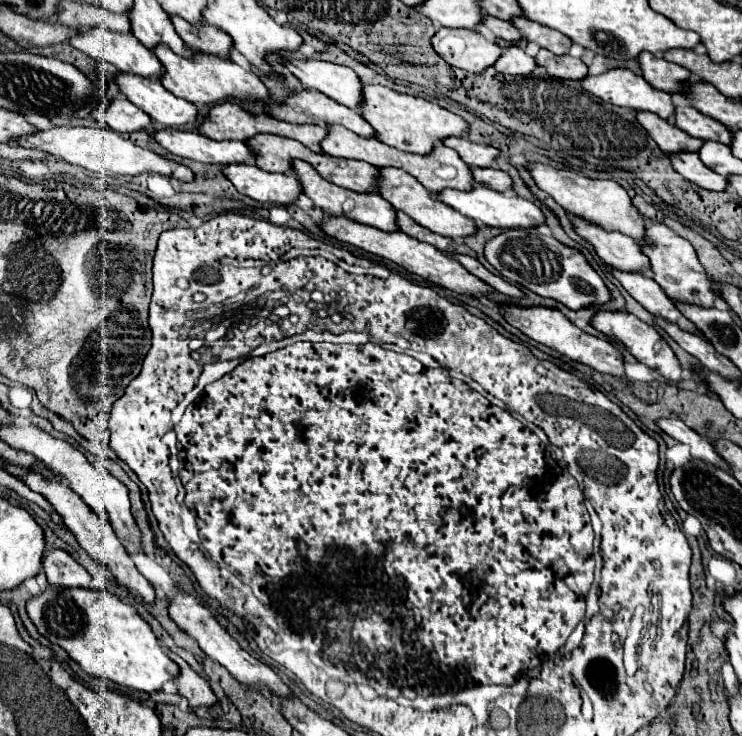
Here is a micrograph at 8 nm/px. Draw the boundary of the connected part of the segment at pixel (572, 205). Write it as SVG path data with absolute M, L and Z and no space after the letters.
M528 163L530 175L534 177L536 185L552 195L556 203L560 203L568 213L576 213L576 217L584 217L584 221L592 221L594 225L600 225L602 229L608 231L618 231L628 237L632 237L638 243L646 241L646 225L642 213L632 205L628 193L616 183L616 181L598 181L598 179L588 179L570 171L562 171L550 165L540 165L540 163Z

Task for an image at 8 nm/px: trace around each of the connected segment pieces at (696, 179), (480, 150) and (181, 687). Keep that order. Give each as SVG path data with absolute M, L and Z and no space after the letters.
M680 151L680 153L674 153L674 155L668 155L668 159L670 159L674 171L680 173L690 183L696 183L698 187L710 189L710 191L726 189L726 177L718 175L718 173L712 173L712 169L708 169L698 159L698 153Z
M448 137L444 139L444 145L456 149L468 167L496 167L496 159L500 155L496 147L472 143L466 137Z
M170 655L178 665L180 665L180 677L176 679L176 685L178 685L178 693L182 697L188 699L190 707L192 709L198 709L198 707L210 707L214 705L218 699L214 695L214 691L210 689L208 681L202 679L184 659L180 659L178 655Z

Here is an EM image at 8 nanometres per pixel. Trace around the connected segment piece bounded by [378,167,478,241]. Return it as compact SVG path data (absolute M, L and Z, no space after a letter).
M394 167L380 169L378 185L380 185L378 193L386 201L390 201L396 211L404 211L416 223L420 223L422 227L426 227L426 229L430 229L430 231L434 231L438 235L450 237L454 241L462 241L464 237L470 237L470 235L478 233L478 227L476 227L476 223L472 219L464 217L462 213L456 213L456 209L452 209L450 205L442 205L442 201L436 199L432 193L428 193L428 189L424 189L424 185L418 179L414 179L412 175L408 175L402 169L394 169Z

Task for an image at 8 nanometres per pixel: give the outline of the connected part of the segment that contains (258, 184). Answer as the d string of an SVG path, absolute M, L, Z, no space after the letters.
M228 165L224 175L234 187L260 203L292 205L302 193L302 185L296 175L260 171L256 165Z

